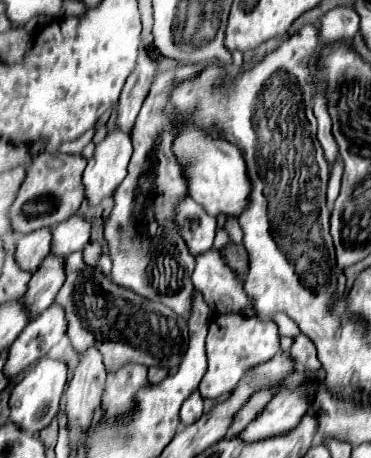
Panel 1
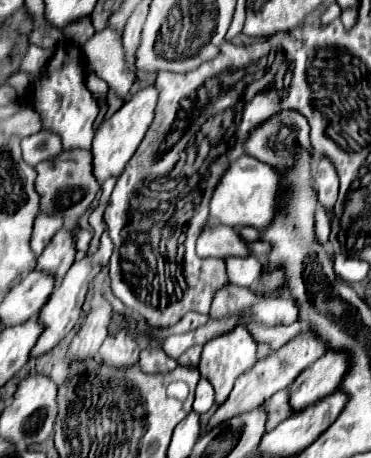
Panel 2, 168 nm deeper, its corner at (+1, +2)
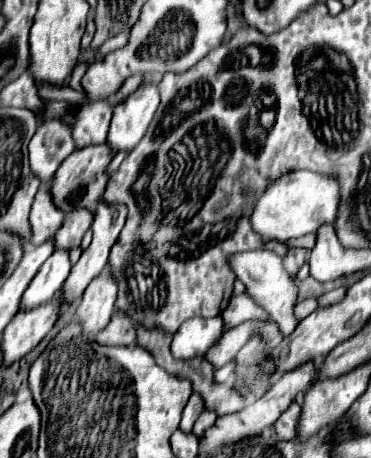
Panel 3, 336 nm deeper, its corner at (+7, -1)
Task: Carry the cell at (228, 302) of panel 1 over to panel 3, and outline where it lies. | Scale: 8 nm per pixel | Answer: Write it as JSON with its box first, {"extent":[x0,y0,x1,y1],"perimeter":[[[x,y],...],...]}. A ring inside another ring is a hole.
{"extent":[295,298,317,320],"perimeter":[[[307,298],[307,300],[297,302],[297,304],[295,304],[295,316],[297,316],[297,320],[303,320],[303,318],[309,316],[315,308],[317,308],[315,298]]]}

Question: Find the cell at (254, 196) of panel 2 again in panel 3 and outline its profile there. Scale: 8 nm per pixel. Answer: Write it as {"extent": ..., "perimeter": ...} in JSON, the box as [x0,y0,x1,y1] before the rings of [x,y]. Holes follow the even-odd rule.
{"extent":[249,170,337,240],"perimeter":[[[309,170],[285,172],[275,180],[267,182],[265,192],[261,192],[253,204],[249,224],[251,228],[269,240],[289,240],[315,232],[325,222],[335,222],[337,214],[337,180]]]}

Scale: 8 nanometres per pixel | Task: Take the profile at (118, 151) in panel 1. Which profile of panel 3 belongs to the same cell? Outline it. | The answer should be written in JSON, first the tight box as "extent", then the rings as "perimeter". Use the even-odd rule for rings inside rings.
{"extent":[107,86,159,152],"perimeter":[[[139,86],[127,100],[113,108],[107,144],[113,152],[131,152],[145,136],[159,108],[157,86]]]}

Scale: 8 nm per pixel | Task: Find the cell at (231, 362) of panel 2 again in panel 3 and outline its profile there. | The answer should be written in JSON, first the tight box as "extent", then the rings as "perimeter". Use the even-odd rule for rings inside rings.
{"extent":[193,408,217,436],"perimeter":[[[205,408],[193,426],[193,434],[201,436],[201,432],[205,432],[205,428],[211,428],[215,424],[215,420],[217,420],[217,414],[211,408]]]}

